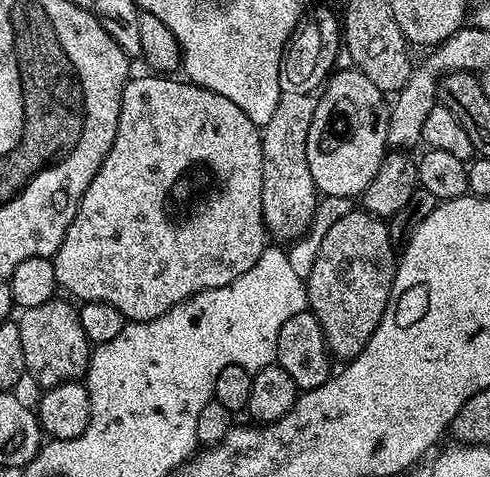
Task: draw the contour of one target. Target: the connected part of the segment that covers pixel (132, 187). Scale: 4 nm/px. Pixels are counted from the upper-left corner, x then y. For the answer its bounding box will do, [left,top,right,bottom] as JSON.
[54,74,266,321]

